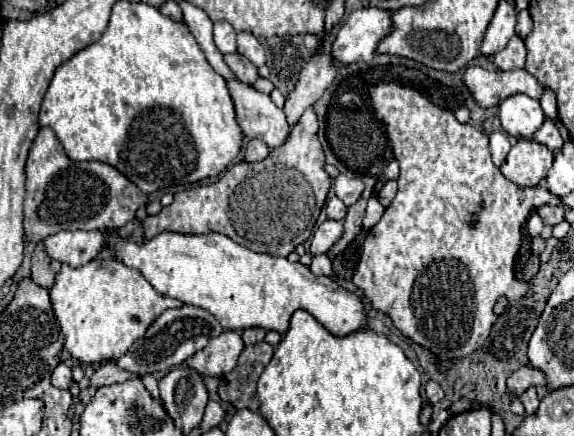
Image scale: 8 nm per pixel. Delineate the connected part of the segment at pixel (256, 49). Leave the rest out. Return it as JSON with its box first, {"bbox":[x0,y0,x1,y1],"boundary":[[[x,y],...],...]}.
{"bbox":[238,31,266,67],"boundary":[[[248,31],[238,33],[238,53],[242,53],[244,57],[248,57],[256,67],[262,67],[264,61],[266,61],[264,47],[262,47],[260,41],[258,41],[252,33],[248,33]]]}

